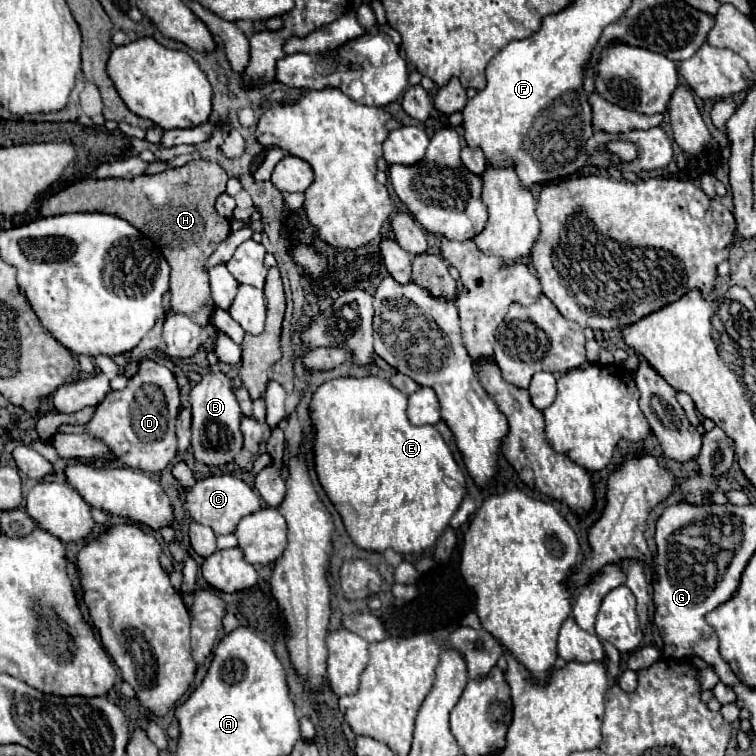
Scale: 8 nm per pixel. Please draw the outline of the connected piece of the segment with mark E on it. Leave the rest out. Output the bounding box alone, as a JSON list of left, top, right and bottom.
[310,376,466,554]

